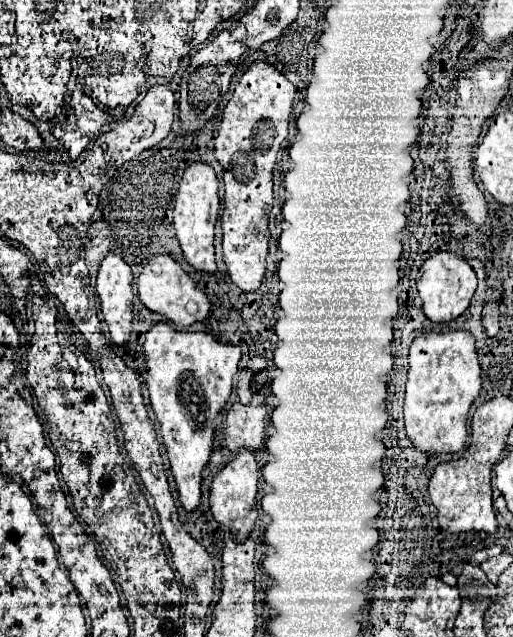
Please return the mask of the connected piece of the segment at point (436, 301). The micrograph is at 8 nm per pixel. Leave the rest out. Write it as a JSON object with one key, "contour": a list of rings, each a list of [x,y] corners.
{"contour":[[[437,252],[423,262],[417,278],[417,290],[423,300],[423,312],[431,322],[451,322],[467,310],[477,290],[475,270],[461,256],[449,252]]]}

